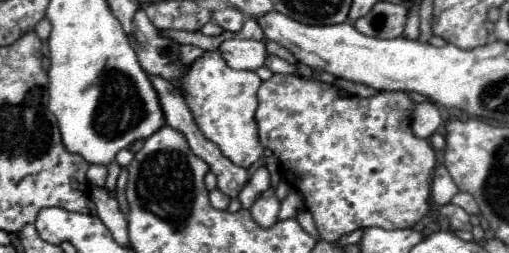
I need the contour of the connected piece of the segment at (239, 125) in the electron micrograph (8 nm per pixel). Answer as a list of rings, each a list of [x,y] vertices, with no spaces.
[[[219,50],[203,52],[203,56],[189,66],[187,74],[179,78],[179,90],[183,92],[183,98],[203,136],[217,144],[223,156],[227,156],[235,166],[243,168],[255,164],[264,151],[255,122],[259,86],[261,78],[255,72],[229,68]]]

